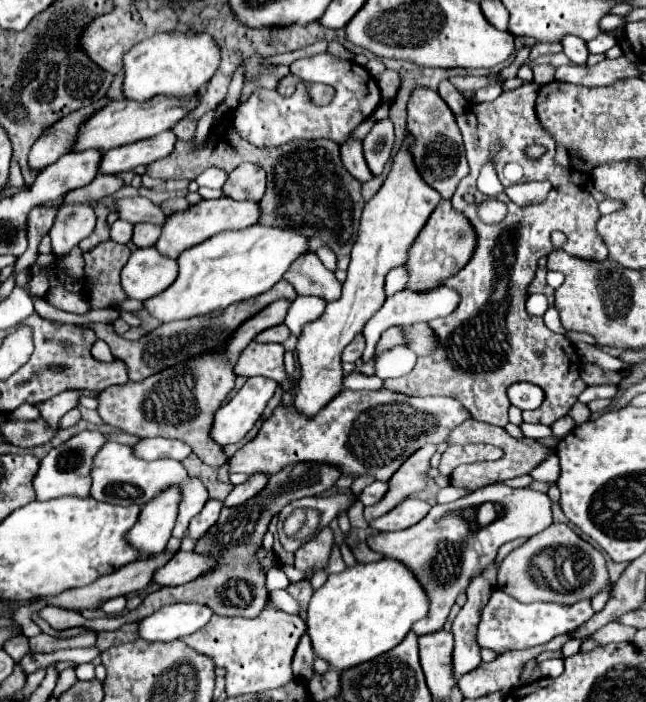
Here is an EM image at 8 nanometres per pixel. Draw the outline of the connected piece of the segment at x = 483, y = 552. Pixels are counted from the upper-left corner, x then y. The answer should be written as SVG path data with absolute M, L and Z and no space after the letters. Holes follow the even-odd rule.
M490 484L456 502L432 506L432 510L424 516L424 520L414 524L410 530L384 532L384 534L370 536L368 546L388 558L396 558L396 560L408 564L408 568L412 568L414 574L418 576L418 580L424 584L424 588L432 600L432 606L430 606L428 616L412 626L412 632L416 632L416 636L424 636L424 634L442 630L456 596L468 586L468 582L474 576L478 576L496 558L498 548L504 542L516 540L520 536L530 538L530 536L546 530L550 524L552 524L552 502L546 494L536 492L532 488L510 488L506 484ZM484 502L494 504L496 514L498 514L496 520L490 522L488 526L472 524L464 516L464 512L476 510ZM440 542L448 542L448 546L450 546L450 560L446 564L444 578L436 578L436 572L434 572L434 560L440 552L438 550Z

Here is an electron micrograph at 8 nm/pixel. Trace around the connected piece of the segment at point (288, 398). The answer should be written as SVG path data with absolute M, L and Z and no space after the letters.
M250 342L248 348L240 354L238 364L234 368L238 376L266 376L276 380L282 386L282 404L288 404L284 408L290 408L294 398L294 380L288 376L284 368L284 346L282 344L256 344Z

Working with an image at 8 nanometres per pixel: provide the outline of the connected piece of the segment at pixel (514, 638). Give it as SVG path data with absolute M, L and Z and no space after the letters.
M494 590L488 604L482 608L478 624L478 646L494 650L498 656L510 650L526 650L550 642L554 636L566 634L582 626L594 616L590 600L578 600L572 606L554 604L554 602L532 602L524 604L514 600L502 590Z

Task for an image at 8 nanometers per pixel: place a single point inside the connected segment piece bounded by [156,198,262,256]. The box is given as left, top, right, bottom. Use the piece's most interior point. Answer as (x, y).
(183, 230)

